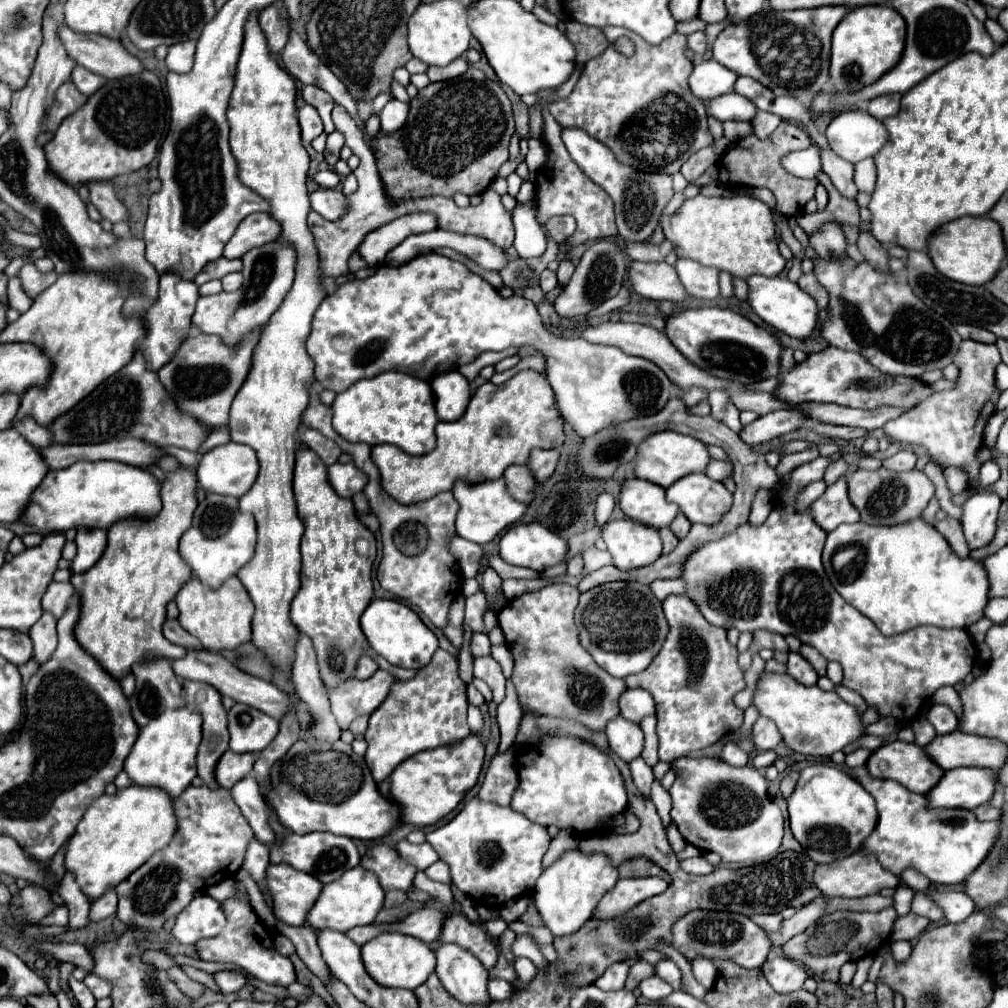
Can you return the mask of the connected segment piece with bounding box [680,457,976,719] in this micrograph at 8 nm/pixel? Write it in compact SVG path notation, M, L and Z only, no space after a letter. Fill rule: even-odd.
M818 457L810 463L796 467L790 473L790 481L786 489L778 495L778 505L770 511L768 519L762 525L742 523L730 535L724 535L718 541L704 543L694 549L686 561L682 563L680 579L686 583L686 597L692 599L704 619L722 629L738 629L740 633L756 633L760 629L780 633L780 635L796 635L802 643L814 647L828 661L836 661L844 669L844 681L848 689L860 693L868 705L878 705L880 715L892 715L896 719L912 719L918 715L924 699L934 695L938 687L956 685L966 675L970 675L972 665L976 661L976 647L966 633L966 649L964 649L964 631L962 629L932 629L932 627L916 627L908 633L900 633L896 637L884 637L868 617L864 617L858 609L848 607L846 601L832 589L828 581L820 555L826 541L826 531L816 525L812 519L810 507L804 511L796 509L796 497L800 489L804 489L814 479L822 479L826 469L826 459Z

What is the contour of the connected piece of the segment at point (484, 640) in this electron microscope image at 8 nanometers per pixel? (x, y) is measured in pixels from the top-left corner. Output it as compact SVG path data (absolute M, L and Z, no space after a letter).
M474 633L474 635L472 635L472 655L474 655L474 657L490 655L488 635L484 635L484 633Z

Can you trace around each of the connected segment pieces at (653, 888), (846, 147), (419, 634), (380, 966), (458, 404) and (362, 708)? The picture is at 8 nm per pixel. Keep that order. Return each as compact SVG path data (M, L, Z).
M662 877L618 879L614 889L610 889L598 903L594 917L598 917L598 919L616 917L616 913L624 913L624 909L630 909L632 905L636 905L652 895L660 895L666 889L668 889L668 883Z
M844 111L826 129L828 143L836 155L850 163L874 157L886 143L888 133L876 117L866 111Z
M372 599L362 615L362 631L378 655L404 669L422 669L438 649L436 635L422 623L422 619L404 603L392 599Z
M380 933L366 945L362 945L362 961L366 965L366 971L372 979L376 979L384 987L402 987L414 991L418 985L422 985L430 973L436 967L436 957L430 945L424 941L402 935L402 933Z
M450 371L444 375L436 375L430 387L436 399L438 421L458 421L470 401L470 387L466 377L458 371Z
M378 669L366 681L352 677L334 689L326 689L332 705L332 715L336 717L340 729L348 729L358 715L370 715L386 699L390 679L394 681L390 673Z

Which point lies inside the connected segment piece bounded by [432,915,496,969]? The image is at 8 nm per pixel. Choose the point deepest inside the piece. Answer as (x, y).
(472, 936)

